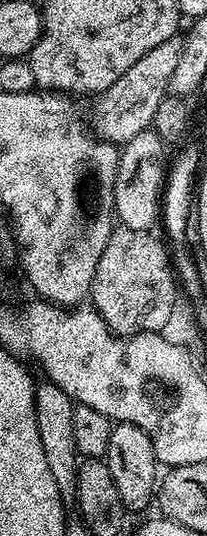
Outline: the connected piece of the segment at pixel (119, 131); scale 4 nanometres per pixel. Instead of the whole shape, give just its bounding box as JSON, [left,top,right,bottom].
[89,39,182,146]

